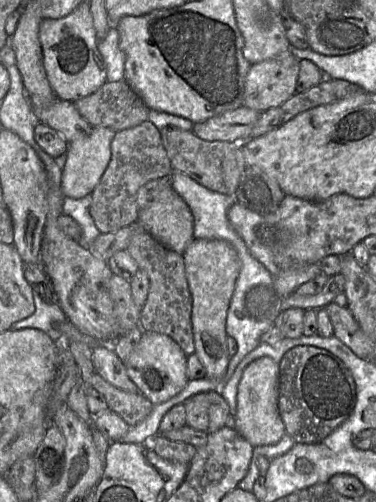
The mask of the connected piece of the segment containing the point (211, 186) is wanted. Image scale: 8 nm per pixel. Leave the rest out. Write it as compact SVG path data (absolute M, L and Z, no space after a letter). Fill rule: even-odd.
M166 127L161 129L160 133L173 171L188 175L209 190L233 197L247 166L240 143L206 141L197 137L192 131L176 127Z

